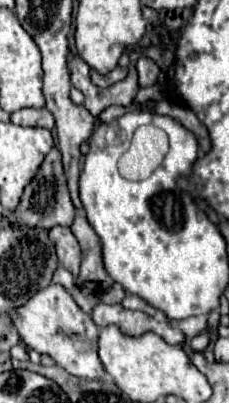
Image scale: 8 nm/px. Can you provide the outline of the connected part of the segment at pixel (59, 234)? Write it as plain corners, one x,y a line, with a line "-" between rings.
55,226
55,228
49,230
49,238
55,244
57,258
59,258
61,266
67,268
77,278
79,268
81,268
81,248
79,248
77,238
73,236
73,232
69,228

